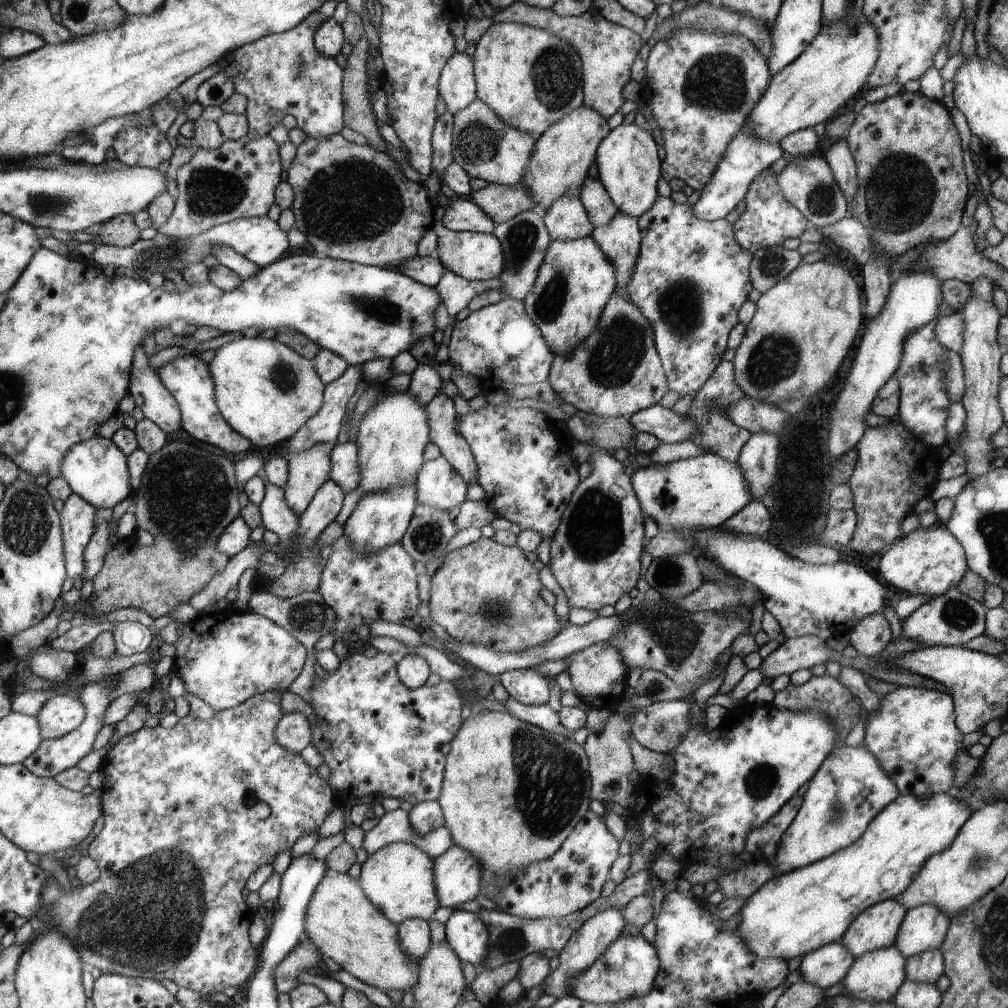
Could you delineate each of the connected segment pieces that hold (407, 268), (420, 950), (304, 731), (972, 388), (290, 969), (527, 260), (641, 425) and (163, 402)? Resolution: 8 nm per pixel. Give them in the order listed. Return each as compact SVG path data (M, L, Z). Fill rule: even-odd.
M414 255L403 260L399 264L398 270L414 280L420 281L423 285L435 287L443 277L446 268L436 256Z
M406 919L399 924L399 943L403 951L412 957L418 964L421 958L429 951L430 945L430 926L424 919Z
M299 711L284 715L276 728L276 738L280 744L294 752L300 752L313 742L313 730L306 716Z
M979 276L971 282L972 297L966 302L962 313L965 322L965 333L961 348L961 361L965 370L965 393L961 403L967 412L964 434L959 438L959 444L952 447L954 453L964 455L967 458L967 475L969 482L988 475L991 464L996 459L998 449L990 443L992 434L998 432L1006 424L1006 420L999 404L999 392L1001 390L1000 358L1002 350L996 342L998 320L1000 312L992 301L992 292L995 284L989 276Z
M308 938L301 941L279 962L275 968L275 987L282 994L296 987L296 978L301 972L307 972L325 958L317 946Z
M536 208L522 211L510 220L498 223L491 233L502 241L506 261L506 267L497 276L501 282L499 290L504 297L511 297L523 302L526 295L533 290L548 245L553 241L545 225L542 212Z
M659 404L640 409L628 419L636 431L653 434L666 444L691 440L692 435L699 433L699 426L688 415L680 415Z
M141 344L134 350L129 394L144 413L167 434L178 432L180 409L175 395L160 380L158 372L148 366L148 358Z

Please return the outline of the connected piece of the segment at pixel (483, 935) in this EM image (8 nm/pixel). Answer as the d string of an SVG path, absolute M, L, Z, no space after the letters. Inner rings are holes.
M454 910L445 922L445 937L461 960L481 966L487 953L488 927L478 914Z

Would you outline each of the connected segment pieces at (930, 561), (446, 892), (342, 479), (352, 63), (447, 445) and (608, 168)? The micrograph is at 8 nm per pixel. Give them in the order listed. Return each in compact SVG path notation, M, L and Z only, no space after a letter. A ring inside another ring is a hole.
M940 523L928 529L919 527L901 536L891 544L890 550L884 552L879 562L880 572L890 586L902 588L910 594L929 597L946 594L950 588L956 587L968 568L966 549L959 539Z
M452 845L446 852L435 858L435 885L439 897L439 906L456 909L459 904L474 900L480 892L482 879L481 862L459 845Z
M354 441L336 444L331 452L332 479L342 490L345 496L349 491L359 486L361 466L359 462L359 447Z
M362 37L346 57L347 68L343 79L343 99L345 100L344 122L345 126L369 140L369 145L379 151L387 151L382 145L382 136L376 126L376 118L372 106L368 102L368 69L369 57L368 40Z
M441 390L425 408L430 425L430 439L441 450L441 456L462 475L467 486L472 481L478 482L475 455L471 451L471 445L459 431L454 401Z
M635 123L621 124L611 130L598 148L595 160L599 172L598 179L620 212L638 220L650 211L660 197L660 154L650 132Z

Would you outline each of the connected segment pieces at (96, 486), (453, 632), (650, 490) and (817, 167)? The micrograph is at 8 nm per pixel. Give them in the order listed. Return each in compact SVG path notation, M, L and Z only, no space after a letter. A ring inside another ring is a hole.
M96 437L77 444L63 461L63 475L70 481L72 488L99 509L116 508L130 494L130 488L133 486L130 486L131 473L127 463L127 454L119 447L119 444L116 444L113 438Z
M480 537L476 542L448 553L442 567L434 574L431 599L428 602L429 609L431 610L430 619L440 624L440 626L443 626L454 639L459 640L460 642L474 643L491 649L494 647L496 651L504 653L519 653L536 647L537 645L548 643L554 639L556 635L559 635L560 631L564 630L558 623L554 607L548 606L548 604L542 600L540 590L542 590L542 582L540 582L540 578L538 578L538 572L536 572L536 568L528 562L528 558L524 556L524 551L521 548L517 548L515 545L507 547L497 543L492 538Z
M713 452L664 464L652 463L632 473L644 516L652 518L663 531L716 529L752 500L746 474L740 465Z
M822 154L788 158L788 166L778 173L777 181L782 196L808 219L810 225L827 227L848 216L847 198Z

